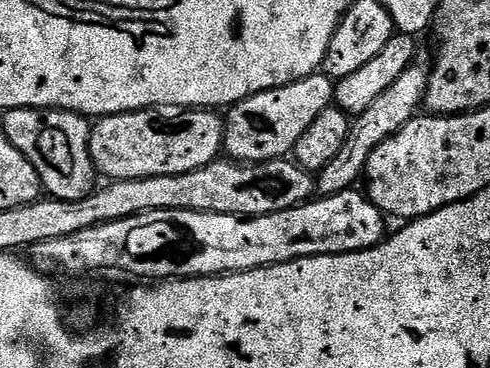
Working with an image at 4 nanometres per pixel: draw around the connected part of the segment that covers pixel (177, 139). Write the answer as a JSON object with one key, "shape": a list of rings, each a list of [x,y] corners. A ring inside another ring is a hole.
{"shape":[[[154,106],[151,110],[111,114],[91,123],[89,152],[97,175],[104,177],[105,174],[105,179],[114,182],[185,174],[208,166],[221,157],[224,149],[224,124],[225,119],[217,111],[194,110],[187,106]]]}

